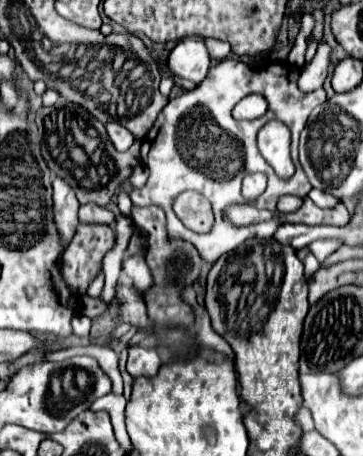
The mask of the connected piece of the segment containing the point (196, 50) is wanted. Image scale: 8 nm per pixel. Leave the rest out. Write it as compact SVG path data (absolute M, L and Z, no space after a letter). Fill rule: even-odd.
M188 37L178 41L176 47L170 51L168 65L178 77L198 85L210 69L210 53L202 39Z

